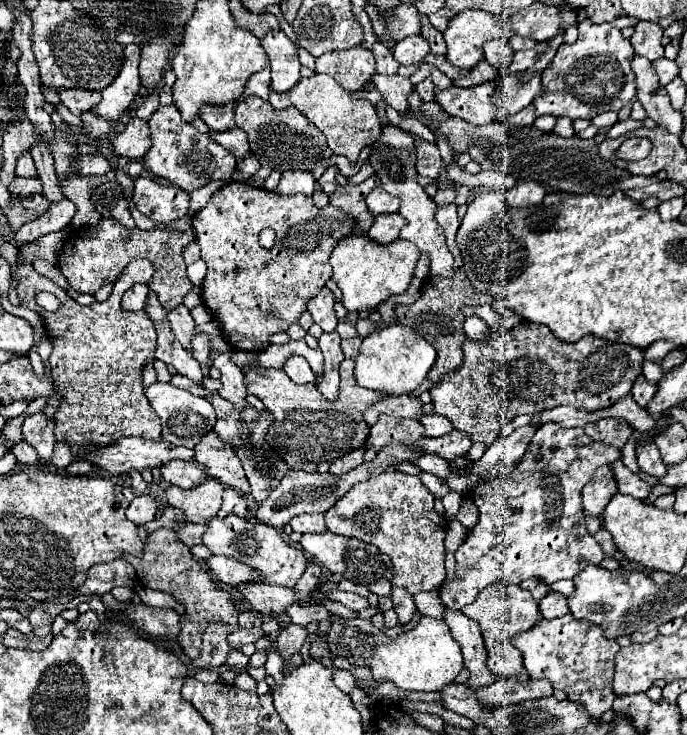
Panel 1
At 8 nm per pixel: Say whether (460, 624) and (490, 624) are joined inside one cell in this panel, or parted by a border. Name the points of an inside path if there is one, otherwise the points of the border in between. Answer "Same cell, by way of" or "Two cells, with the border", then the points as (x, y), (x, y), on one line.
Two cells, with the border (461, 610), (467, 617), (479, 623), (485, 649), (488, 653), (488, 668), (498, 678)

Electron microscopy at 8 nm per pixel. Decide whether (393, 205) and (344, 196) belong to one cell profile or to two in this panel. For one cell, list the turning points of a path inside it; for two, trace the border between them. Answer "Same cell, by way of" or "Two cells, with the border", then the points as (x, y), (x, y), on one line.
Two cells, with the border (375, 216), (369, 211), (366, 200), (369, 196), (369, 193), (376, 188)

